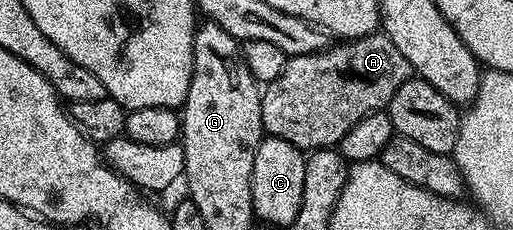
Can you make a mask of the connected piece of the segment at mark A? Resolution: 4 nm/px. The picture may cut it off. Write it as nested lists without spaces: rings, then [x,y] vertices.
[[[375,31],[366,37],[334,44],[321,53],[289,58],[284,71],[280,71],[280,75],[276,75],[276,79],[261,90],[262,127],[269,136],[284,139],[303,151],[337,146],[338,141],[344,139],[344,135],[348,135],[348,131],[352,131],[360,119],[364,119],[364,115],[385,110],[392,95],[396,95],[396,91],[400,91],[400,87],[412,76],[408,59],[400,55],[400,51],[396,51],[393,43],[381,32]]]

